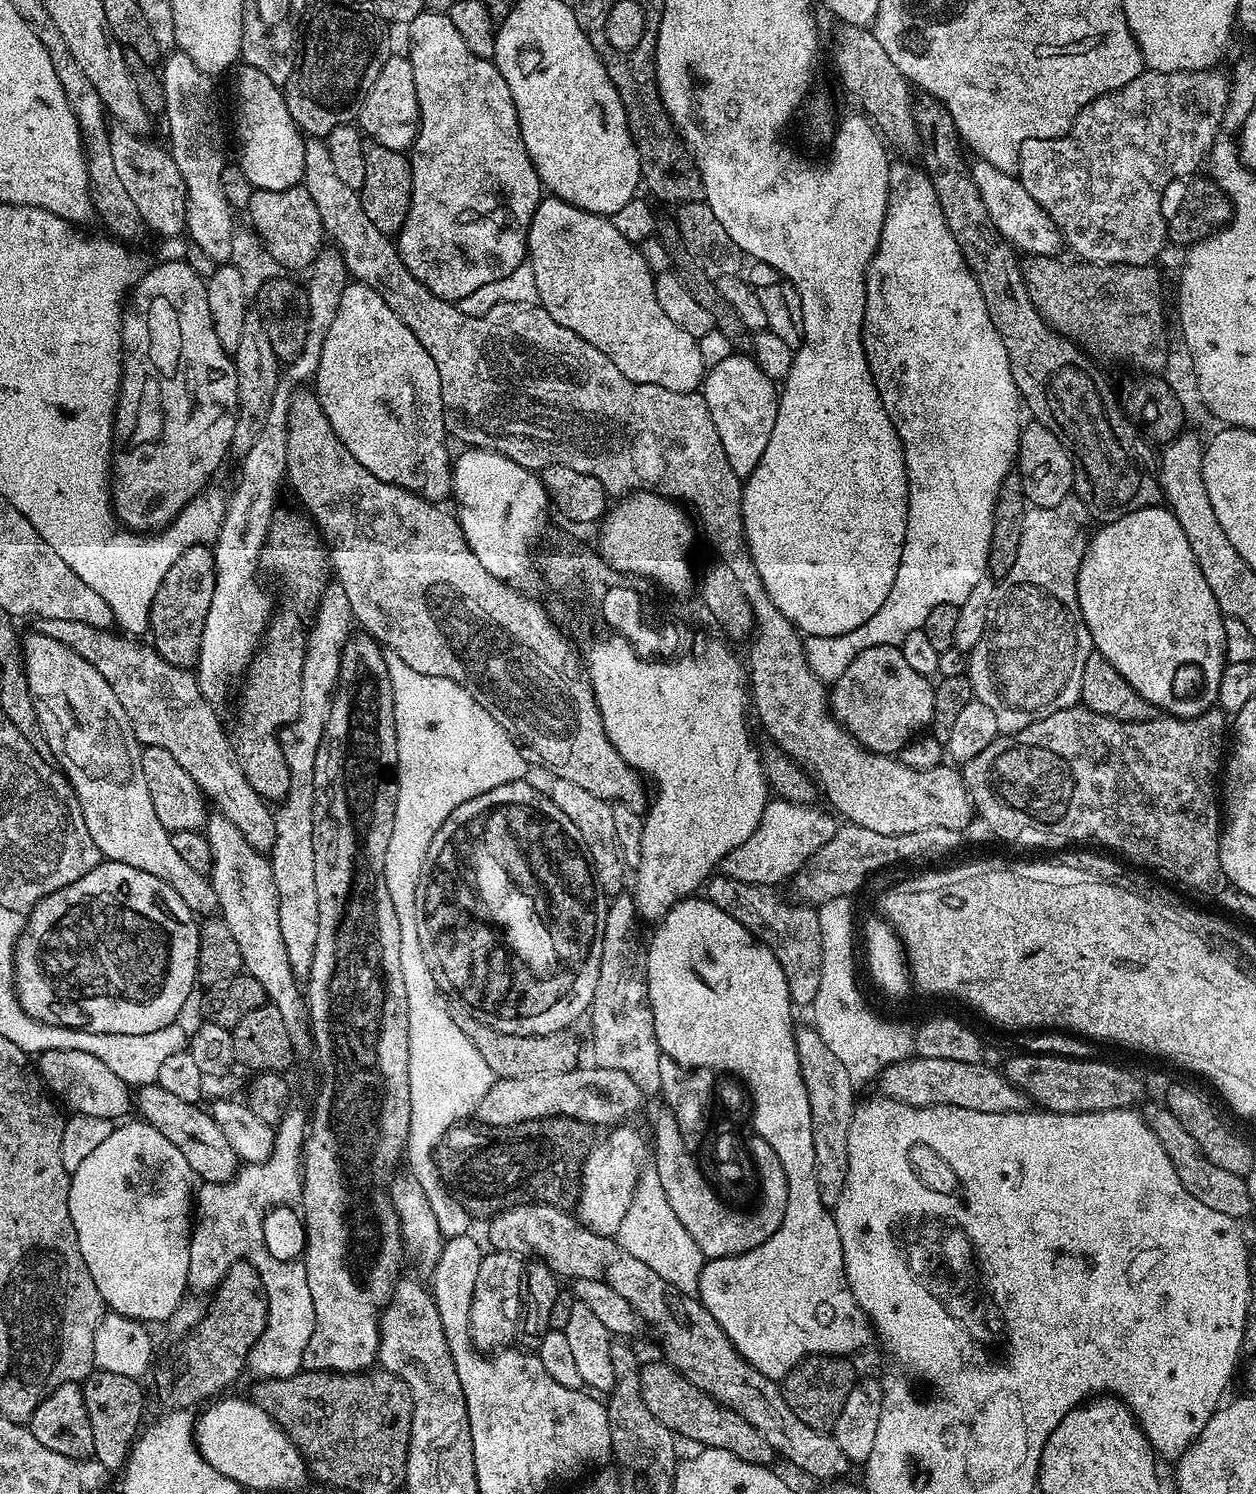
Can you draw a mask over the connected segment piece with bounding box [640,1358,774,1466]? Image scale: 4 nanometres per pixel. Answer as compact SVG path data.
M657 1358L653 1364L641 1363L640 1385L646 1410L650 1410L650 1414L654 1414L654 1418L658 1418L658 1422L662 1422L662 1426L669 1428L677 1437L685 1436L686 1439L693 1440L696 1446L730 1450L738 1454L738 1458L751 1464L768 1466L773 1463L771 1460L774 1460L774 1453L770 1442L766 1442L766 1438L758 1434L758 1430L754 1430L750 1422L746 1422L746 1418L711 1400L663 1359Z

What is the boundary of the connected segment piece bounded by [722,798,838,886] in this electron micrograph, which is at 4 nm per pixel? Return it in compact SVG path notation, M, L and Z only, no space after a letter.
M769 799L760 825L722 861L723 875L747 884L779 885L779 880L795 877L830 838L834 838L838 820L831 811L819 812L812 804L793 804L791 800Z

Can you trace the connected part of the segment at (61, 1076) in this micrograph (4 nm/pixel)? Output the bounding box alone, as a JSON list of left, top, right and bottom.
[36,1050,133,1121]

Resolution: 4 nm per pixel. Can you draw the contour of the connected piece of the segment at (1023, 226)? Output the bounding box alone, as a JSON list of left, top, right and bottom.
[970,159,1062,257]

